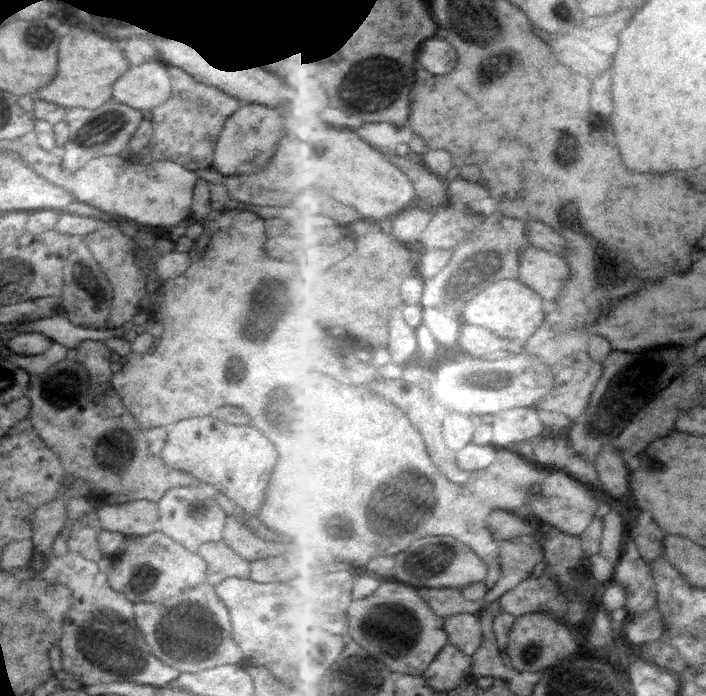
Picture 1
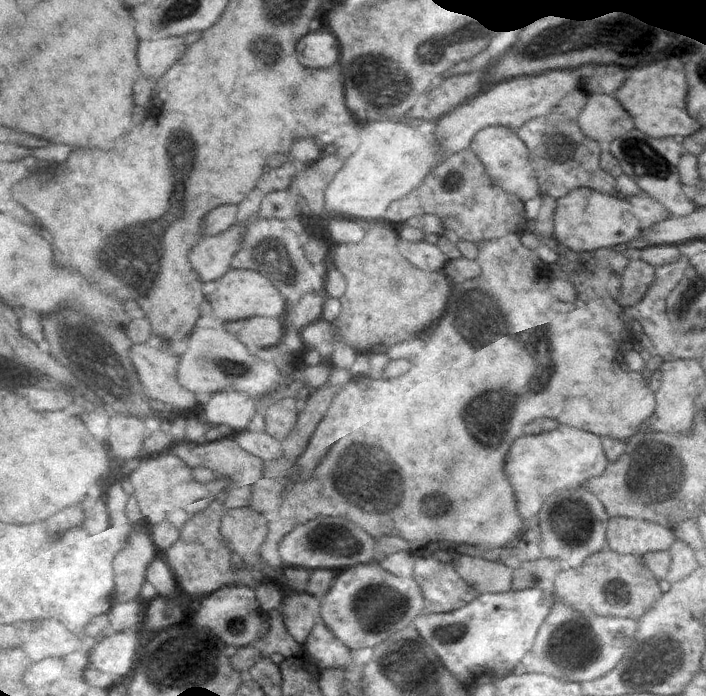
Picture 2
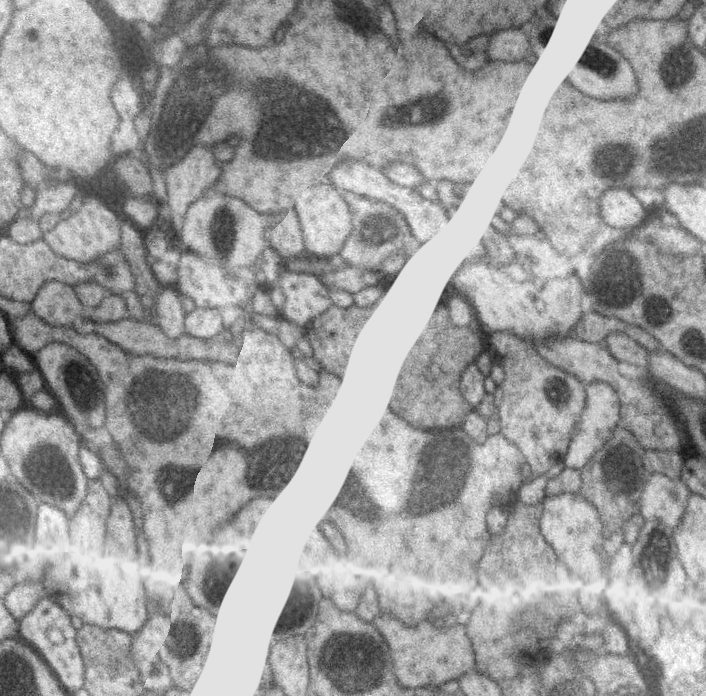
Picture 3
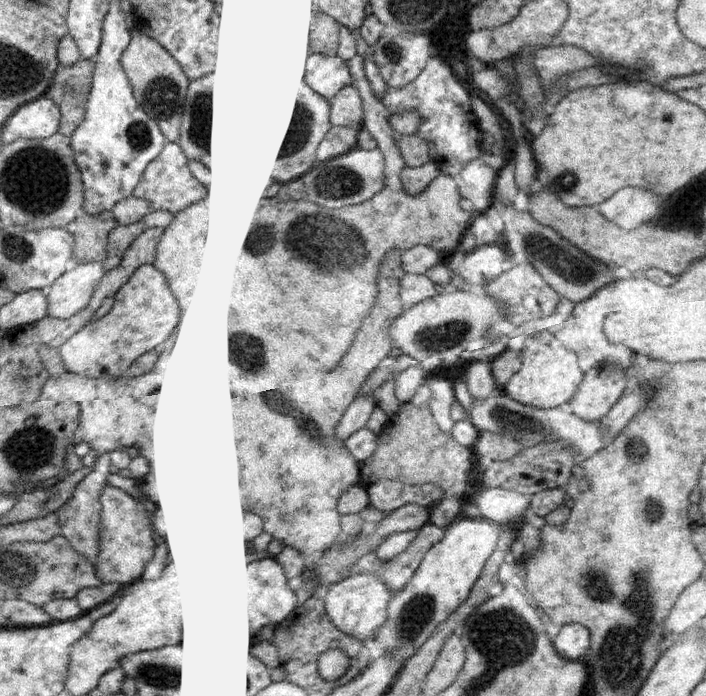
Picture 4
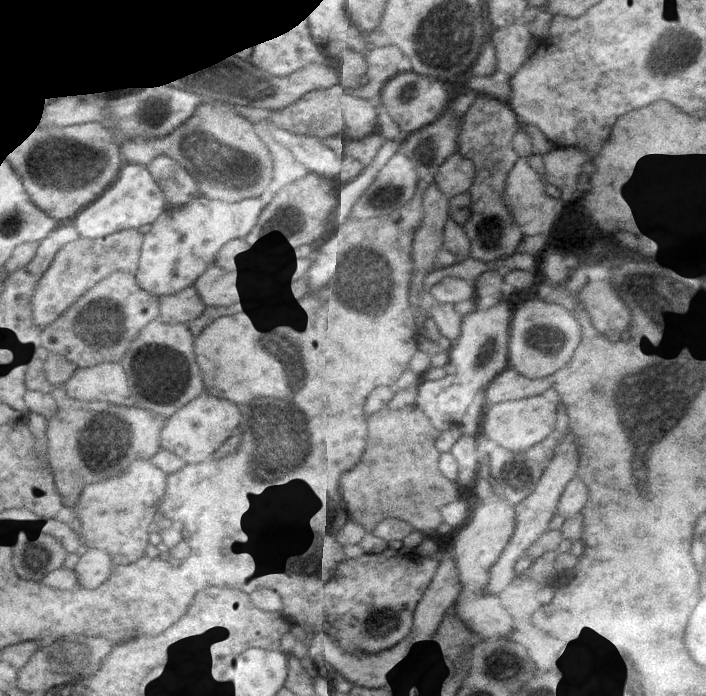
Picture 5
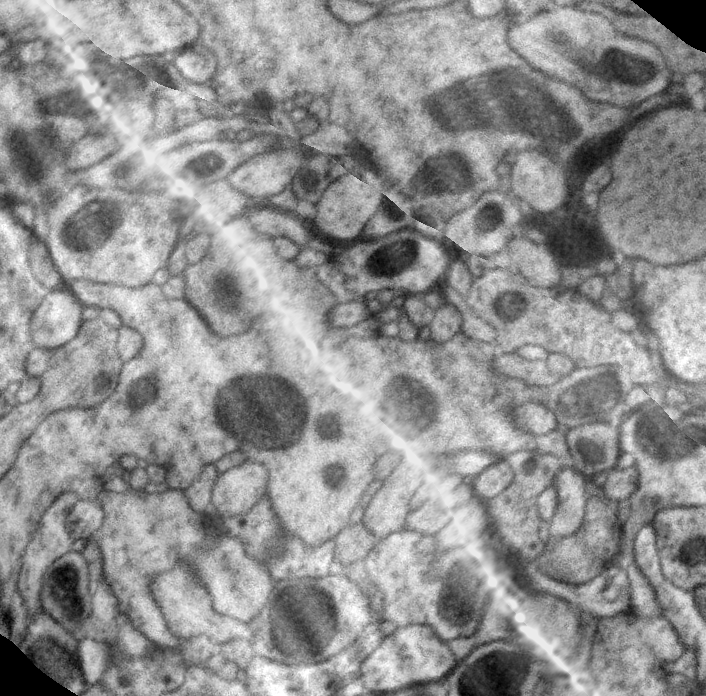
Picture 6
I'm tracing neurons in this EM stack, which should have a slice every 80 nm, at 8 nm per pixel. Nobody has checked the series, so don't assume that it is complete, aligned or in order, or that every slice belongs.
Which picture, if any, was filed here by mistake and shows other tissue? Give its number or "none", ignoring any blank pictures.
none

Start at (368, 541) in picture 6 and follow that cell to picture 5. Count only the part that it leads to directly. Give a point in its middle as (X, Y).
(183, 308)

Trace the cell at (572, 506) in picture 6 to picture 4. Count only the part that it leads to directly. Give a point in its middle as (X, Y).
(347, 110)

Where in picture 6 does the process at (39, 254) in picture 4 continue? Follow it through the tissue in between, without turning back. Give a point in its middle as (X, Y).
(302, 620)

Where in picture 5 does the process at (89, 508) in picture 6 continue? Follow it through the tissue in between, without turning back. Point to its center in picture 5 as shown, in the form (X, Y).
(94, 566)

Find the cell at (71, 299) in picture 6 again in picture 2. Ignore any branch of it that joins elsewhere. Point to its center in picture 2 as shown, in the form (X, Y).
(586, 219)

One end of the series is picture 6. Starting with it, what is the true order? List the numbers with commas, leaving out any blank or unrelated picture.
6, 5, 3, 2, 1, 4

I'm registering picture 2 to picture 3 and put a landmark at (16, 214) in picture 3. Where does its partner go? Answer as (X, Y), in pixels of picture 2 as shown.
(148, 528)

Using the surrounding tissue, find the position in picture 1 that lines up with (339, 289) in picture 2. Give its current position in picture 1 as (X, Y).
(403, 295)

